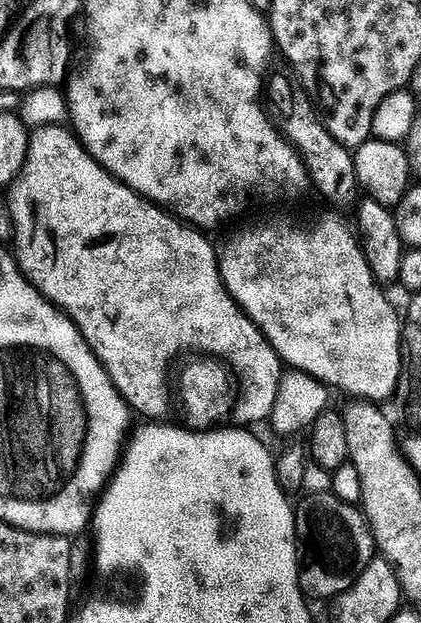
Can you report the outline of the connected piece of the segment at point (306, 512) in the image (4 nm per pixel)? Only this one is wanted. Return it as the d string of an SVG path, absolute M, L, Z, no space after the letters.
M322 495L304 498L296 508L296 538L300 549L300 589L305 597L316 600L339 598L356 585L356 579L377 555L376 538L368 517L357 505L342 502L337 496Z

